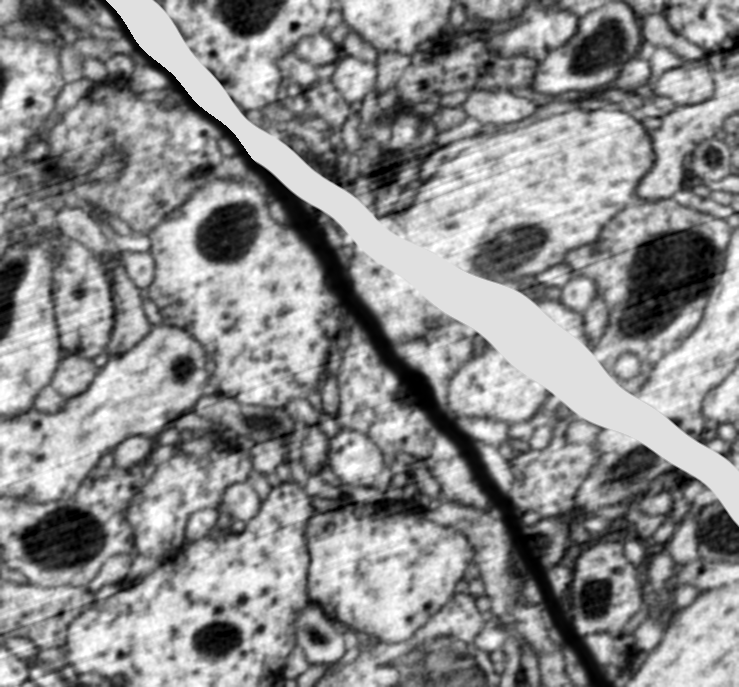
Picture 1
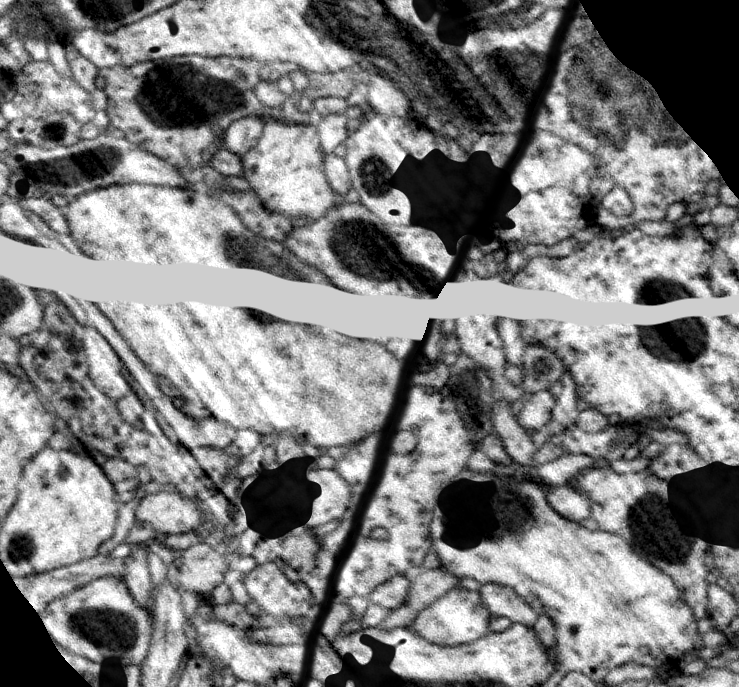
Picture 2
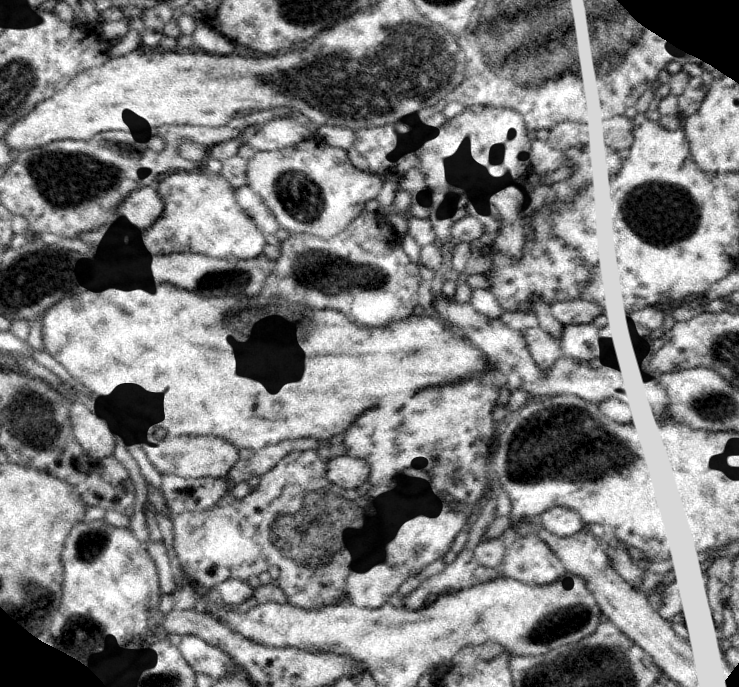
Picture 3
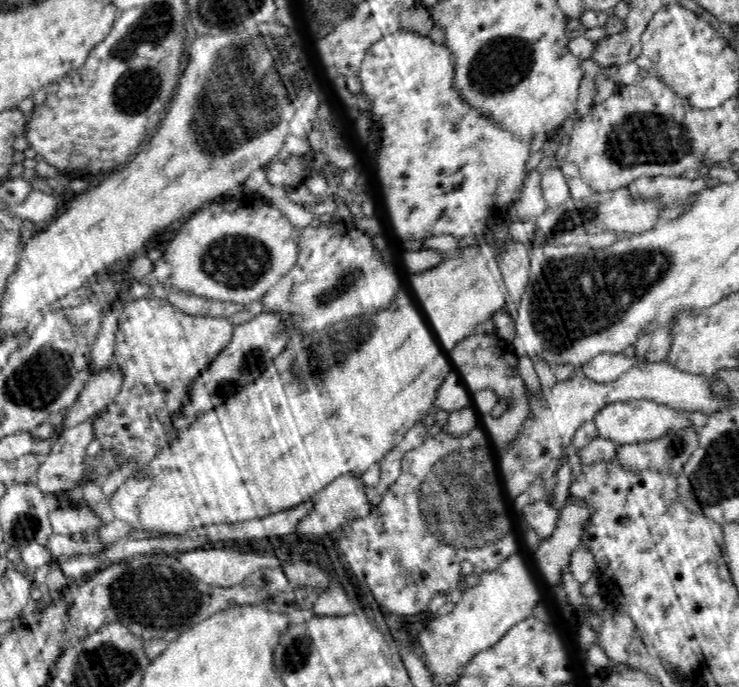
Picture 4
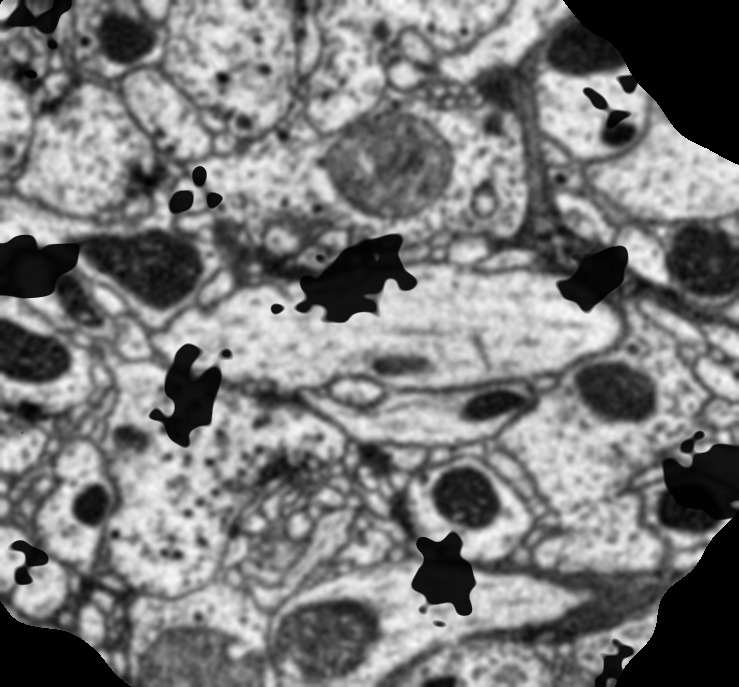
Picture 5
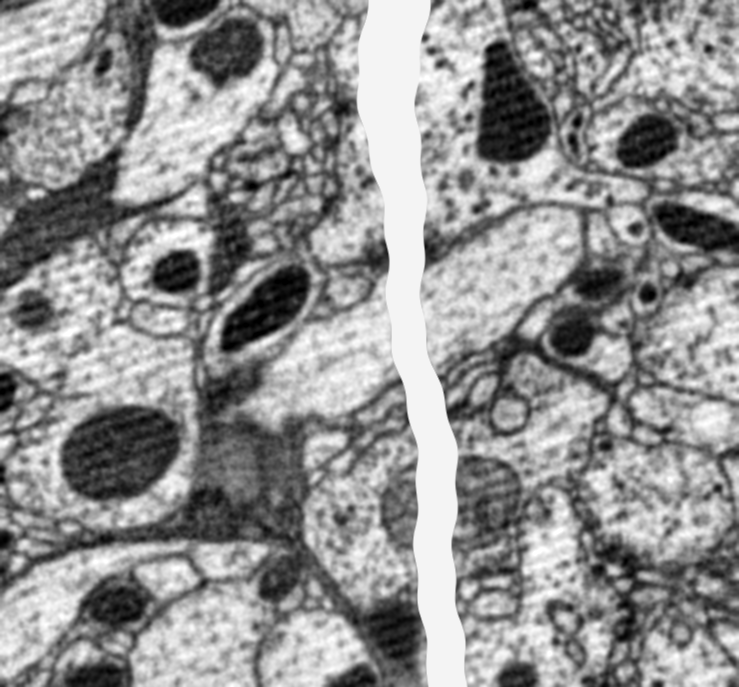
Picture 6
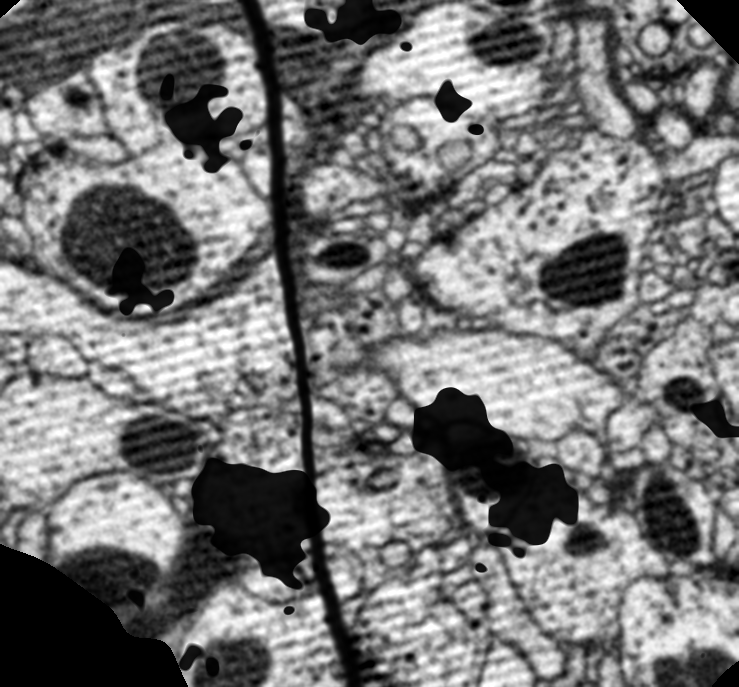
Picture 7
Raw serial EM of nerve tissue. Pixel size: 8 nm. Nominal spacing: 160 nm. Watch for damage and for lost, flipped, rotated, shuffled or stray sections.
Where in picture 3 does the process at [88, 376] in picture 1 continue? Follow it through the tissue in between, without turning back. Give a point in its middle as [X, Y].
[561, 522]

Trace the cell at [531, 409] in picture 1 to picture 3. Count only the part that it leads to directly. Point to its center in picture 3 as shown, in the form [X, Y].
[203, 217]

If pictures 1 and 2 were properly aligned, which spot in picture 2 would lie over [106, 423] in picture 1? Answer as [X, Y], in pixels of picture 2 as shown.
[547, 550]

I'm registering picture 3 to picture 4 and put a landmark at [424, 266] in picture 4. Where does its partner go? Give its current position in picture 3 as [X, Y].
[467, 324]

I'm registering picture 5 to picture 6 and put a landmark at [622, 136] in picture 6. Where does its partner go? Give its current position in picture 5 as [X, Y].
[54, 377]

